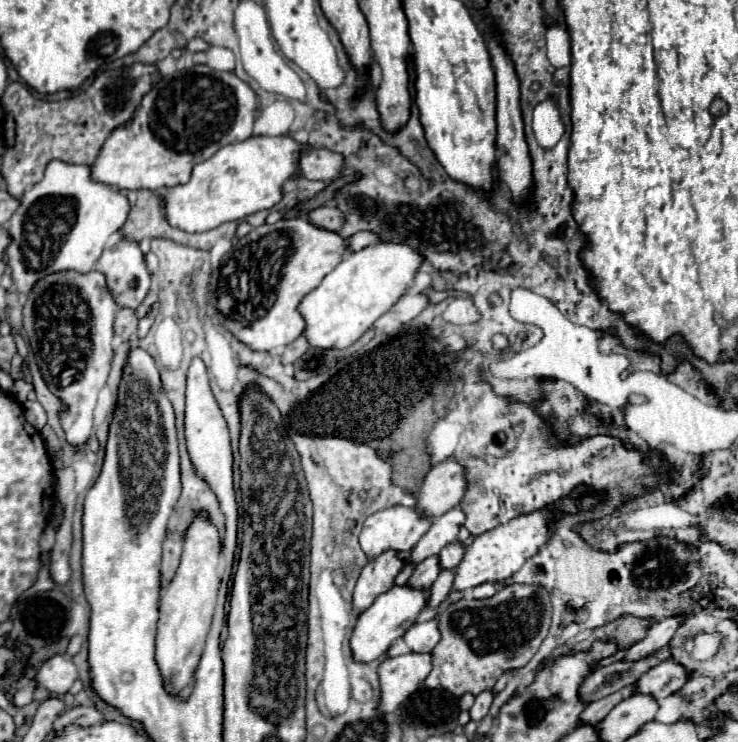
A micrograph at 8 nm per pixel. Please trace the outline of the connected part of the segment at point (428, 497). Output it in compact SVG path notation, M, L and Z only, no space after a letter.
M447 458L429 470L415 506L425 516L435 518L459 506L465 492L467 472L463 472L463 466L457 460Z

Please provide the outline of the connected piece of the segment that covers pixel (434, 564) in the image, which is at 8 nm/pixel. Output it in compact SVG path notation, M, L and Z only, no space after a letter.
M429 556L427 560L417 564L417 568L415 568L415 572L413 572L413 576L409 578L407 584L413 586L413 588L429 588L437 580L439 572L441 572L439 558L437 556Z

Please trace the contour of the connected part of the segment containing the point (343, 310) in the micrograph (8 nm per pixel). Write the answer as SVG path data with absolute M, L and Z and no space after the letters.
M379 242L351 252L299 304L299 312L307 322L305 336L309 344L315 348L349 348L411 288L421 264L423 254L407 244Z

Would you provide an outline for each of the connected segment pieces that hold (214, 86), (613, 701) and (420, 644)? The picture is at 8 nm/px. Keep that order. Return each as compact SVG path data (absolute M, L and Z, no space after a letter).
M191 64L189 68L177 70L171 76L163 76L159 84L155 84L155 88L143 98L135 118L111 132L95 164L91 166L91 176L119 190L169 190L177 184L185 184L191 178L195 164L207 160L227 144L253 136L253 126L259 110L257 104L257 94L247 82L237 78L233 72L219 72L207 64Z
M629 684L629 686L621 688L619 692L613 692L613 694L609 694L609 696L601 698L601 700L591 702L591 704L583 710L581 720L583 720L585 724L599 724L599 722L609 714L609 710L611 710L613 706L617 706L619 702L623 702L623 700L631 698L635 692L637 692L635 684Z
M433 618L429 622L417 622L413 624L403 640L407 642L407 646L413 652L431 652L435 648L435 644L439 642L439 620Z

